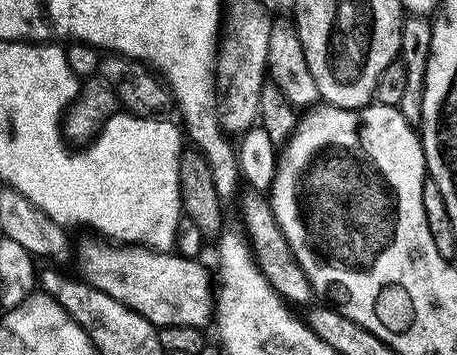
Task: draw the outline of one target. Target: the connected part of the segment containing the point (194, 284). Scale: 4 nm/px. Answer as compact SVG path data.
M101 241L90 255L81 259L85 282L115 297L127 309L139 313L154 327L191 325L202 329L210 326L215 315L215 279L197 259L185 259L169 251L155 251L140 245L110 245Z

